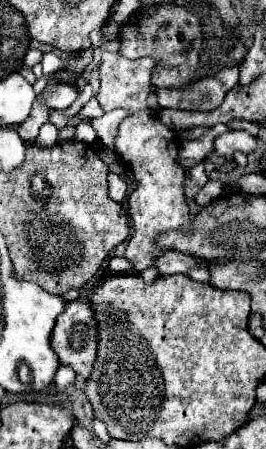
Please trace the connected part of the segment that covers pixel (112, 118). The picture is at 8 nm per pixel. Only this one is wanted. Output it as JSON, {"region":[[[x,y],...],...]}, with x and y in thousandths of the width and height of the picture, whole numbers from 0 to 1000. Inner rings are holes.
{"region":[[[417,245],[417,249],[395,249],[380,263],[357,263],[342,267],[357,294],[365,294],[365,307],[387,316],[391,323],[417,332],[429,332],[425,316],[432,298],[440,298],[440,281],[485,258],[485,245]]]}

